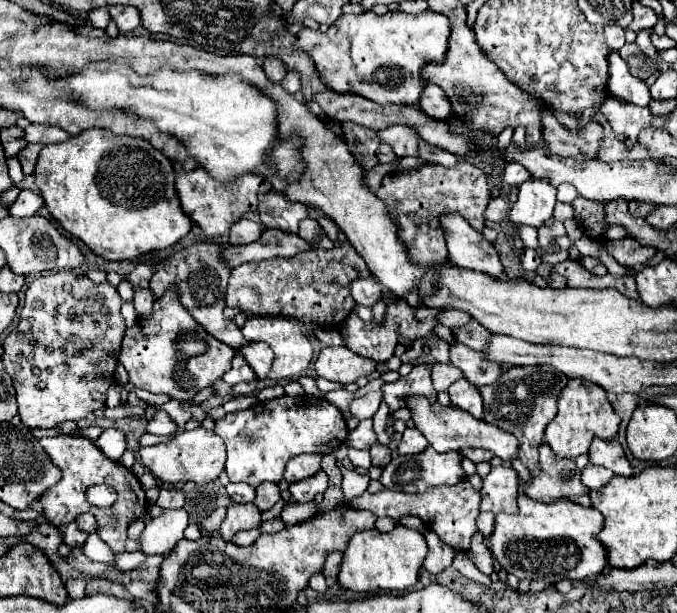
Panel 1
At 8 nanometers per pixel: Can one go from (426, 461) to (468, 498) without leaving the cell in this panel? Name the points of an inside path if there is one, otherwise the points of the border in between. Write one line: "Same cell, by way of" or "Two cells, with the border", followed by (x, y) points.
Two cells, with the border (385, 488), (402, 493), (418, 494), (423, 493), (430, 487), (457, 485), (460, 481), (466, 479)

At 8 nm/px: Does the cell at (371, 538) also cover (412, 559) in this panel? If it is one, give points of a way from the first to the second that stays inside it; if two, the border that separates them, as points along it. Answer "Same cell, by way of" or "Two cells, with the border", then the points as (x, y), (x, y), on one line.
Same cell, by way of (390, 547)

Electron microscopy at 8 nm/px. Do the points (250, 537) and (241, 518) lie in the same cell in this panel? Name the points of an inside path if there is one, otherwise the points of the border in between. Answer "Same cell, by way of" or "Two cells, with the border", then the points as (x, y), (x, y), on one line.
Two cells, with the border (231, 541), (232, 537), (238, 531), (259, 528)

